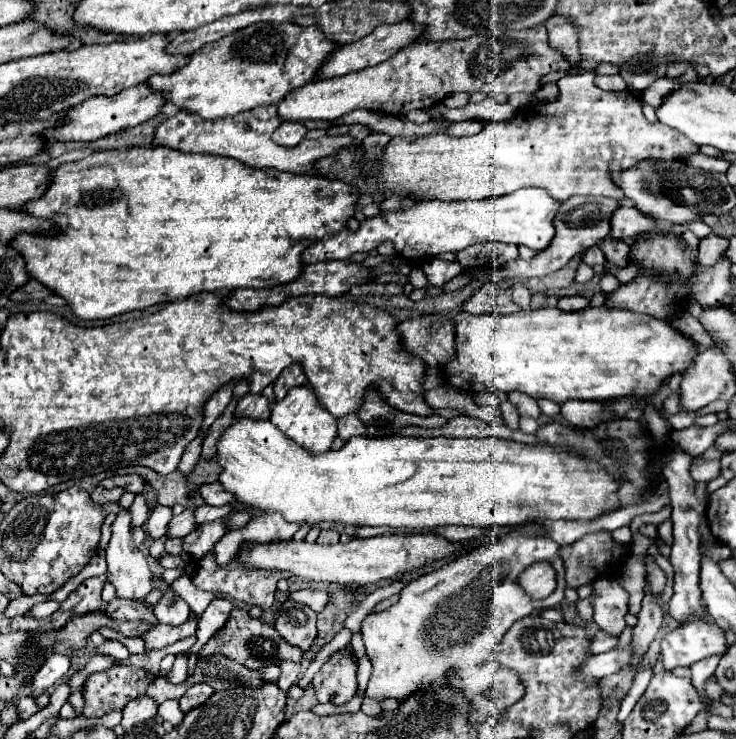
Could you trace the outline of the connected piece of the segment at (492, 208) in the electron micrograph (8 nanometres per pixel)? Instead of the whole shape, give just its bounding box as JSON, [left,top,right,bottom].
[304,188,560,264]

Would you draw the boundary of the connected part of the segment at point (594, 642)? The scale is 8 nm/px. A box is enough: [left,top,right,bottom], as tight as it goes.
[588,632,618,654]

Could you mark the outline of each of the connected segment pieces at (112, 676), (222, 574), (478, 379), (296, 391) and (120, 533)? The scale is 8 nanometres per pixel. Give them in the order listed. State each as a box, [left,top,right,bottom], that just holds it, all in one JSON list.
[[82,666,152,718],[192,548,284,610],[446,308,698,404],[270,386,338,452],[106,510,152,600]]

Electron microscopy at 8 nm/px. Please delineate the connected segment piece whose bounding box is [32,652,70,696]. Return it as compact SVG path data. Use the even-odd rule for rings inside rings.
M54 652L50 658L46 658L42 668L36 672L36 676L32 680L32 694L38 696L38 694L50 690L56 682L60 682L60 678L66 676L68 668L70 668L70 656Z

